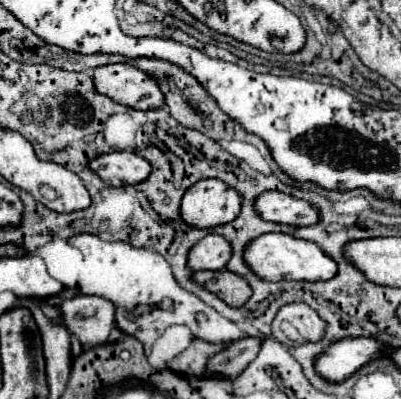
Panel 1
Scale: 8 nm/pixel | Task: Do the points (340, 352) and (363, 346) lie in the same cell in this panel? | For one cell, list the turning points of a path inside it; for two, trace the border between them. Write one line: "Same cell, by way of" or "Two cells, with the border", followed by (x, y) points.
Same cell, by way of (351, 351)

